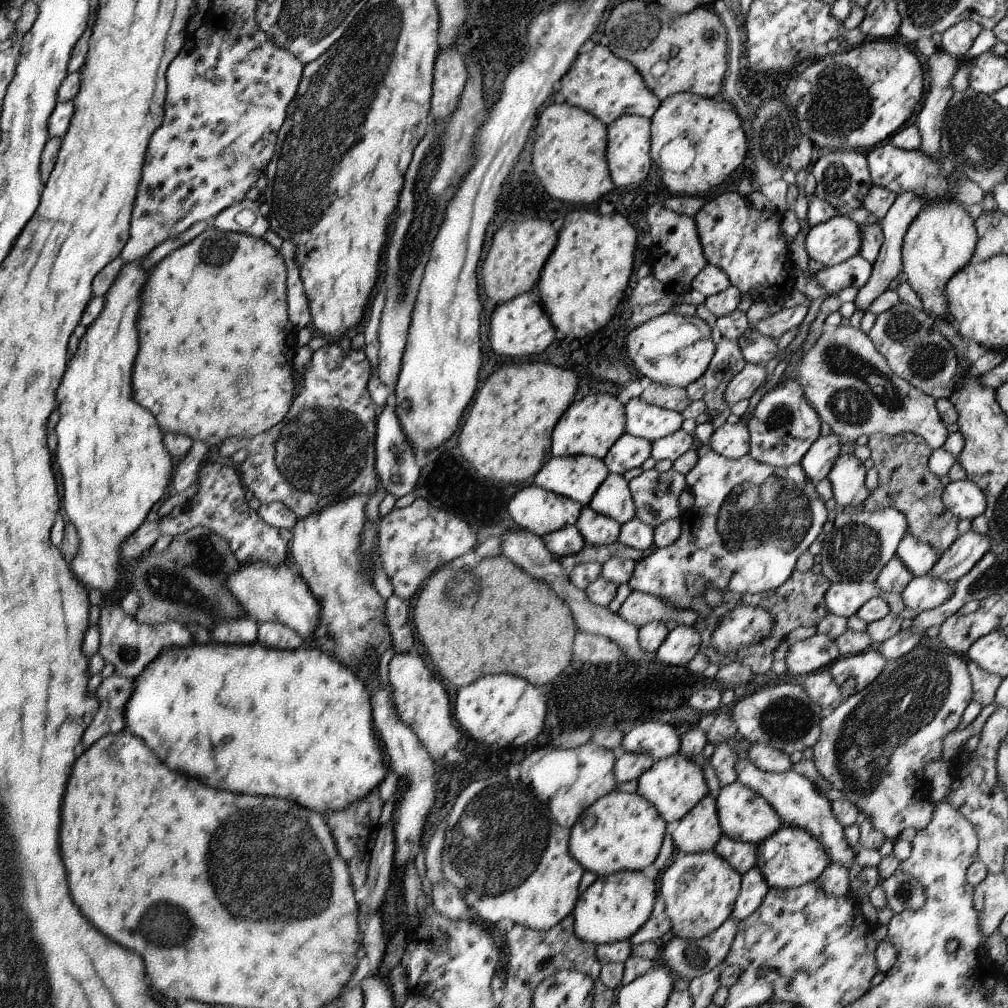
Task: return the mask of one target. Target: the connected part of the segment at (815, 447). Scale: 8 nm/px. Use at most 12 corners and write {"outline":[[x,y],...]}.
{"outline":[[838,434],[820,436],[801,460],[808,480],[826,478],[845,450]]}

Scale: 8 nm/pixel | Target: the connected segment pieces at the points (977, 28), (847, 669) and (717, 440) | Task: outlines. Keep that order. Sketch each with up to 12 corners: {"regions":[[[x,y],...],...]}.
{"regions":[[[958,22],[942,33],[941,49],[962,60],[983,27]],[[876,647],[829,668],[844,699],[879,678],[888,661]],[[746,422],[724,423],[710,436],[729,459],[749,455]]]}

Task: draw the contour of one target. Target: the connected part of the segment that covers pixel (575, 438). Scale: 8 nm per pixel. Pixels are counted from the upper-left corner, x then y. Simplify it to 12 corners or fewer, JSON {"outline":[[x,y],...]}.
{"outline":[[617,395],[573,402],[552,432],[554,457],[603,459],[626,433]]}

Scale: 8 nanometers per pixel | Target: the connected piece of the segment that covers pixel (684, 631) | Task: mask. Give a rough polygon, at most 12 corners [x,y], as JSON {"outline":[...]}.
{"outline":[[691,625],[668,633],[654,658],[685,666],[699,652],[701,636]]}

